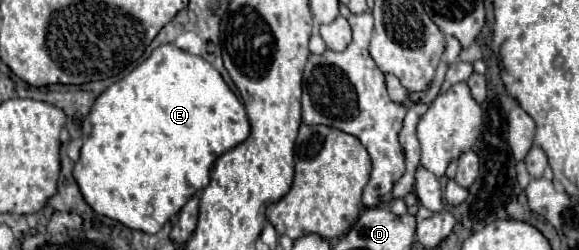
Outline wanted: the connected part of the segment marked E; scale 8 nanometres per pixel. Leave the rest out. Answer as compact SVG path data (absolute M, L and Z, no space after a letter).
M163 44L133 72L97 96L81 130L85 144L73 176L85 202L97 214L113 218L127 228L155 234L193 194L209 184L213 162L249 136L249 120L243 104L207 60L187 54L173 44Z

